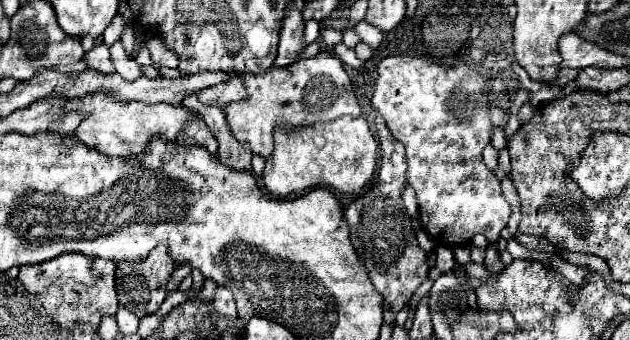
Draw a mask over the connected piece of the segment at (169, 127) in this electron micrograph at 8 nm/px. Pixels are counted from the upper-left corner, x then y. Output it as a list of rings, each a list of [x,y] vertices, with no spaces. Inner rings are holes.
[[[93,93],[87,97],[69,99],[65,104],[65,111],[79,109],[91,113],[77,129],[75,135],[81,143],[99,149],[105,155],[119,155],[119,157],[133,157],[145,149],[151,137],[161,137],[167,141],[175,141],[179,131],[185,123],[193,117],[187,107],[173,107],[173,105],[145,105],[139,101],[119,101],[115,95],[109,93]]]

